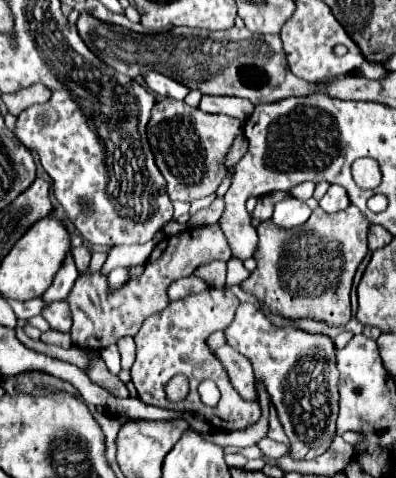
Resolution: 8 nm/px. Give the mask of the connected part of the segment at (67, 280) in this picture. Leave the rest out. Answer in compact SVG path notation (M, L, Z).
M67 255L65 263L63 263L63 269L59 269L59 275L55 277L53 285L51 285L49 291L43 295L43 303L49 305L49 303L55 303L55 301L65 301L67 295L71 293L73 283L75 283L77 277L79 277L79 273L77 273L77 269L75 269L73 257Z

